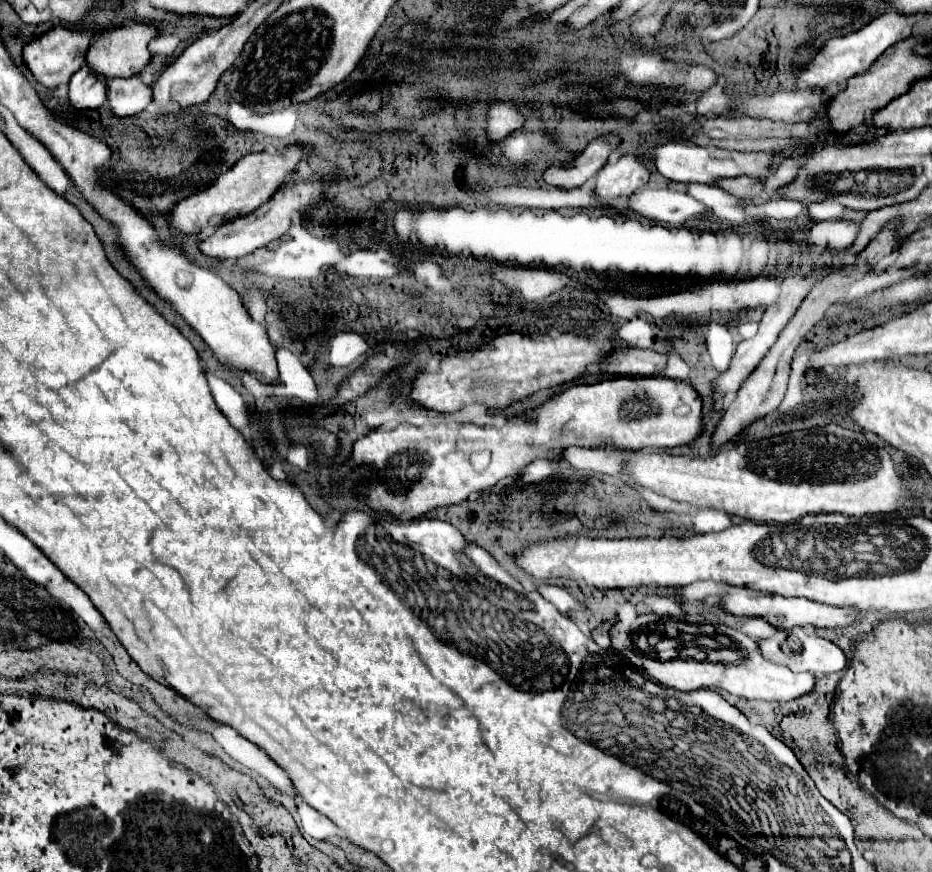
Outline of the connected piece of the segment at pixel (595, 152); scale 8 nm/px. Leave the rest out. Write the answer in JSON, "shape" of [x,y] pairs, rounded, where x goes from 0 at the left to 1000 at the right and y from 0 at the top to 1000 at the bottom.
{"shape":[[[653,156],[653,158],[641,158],[636,161],[619,183],[606,188],[606,190],[591,190],[585,197],[585,209],[600,213],[604,218],[623,213],[626,209],[630,209],[636,200],[641,200],[643,193],[647,193],[647,188],[651,186],[653,177],[658,172],[662,172],[666,165],[664,156]]]}

